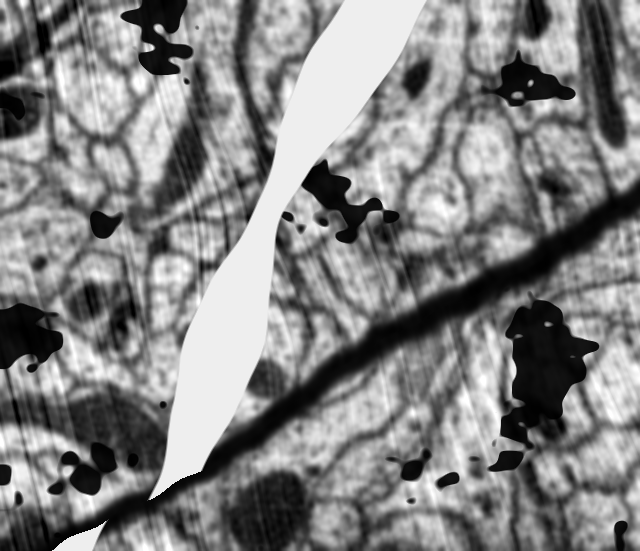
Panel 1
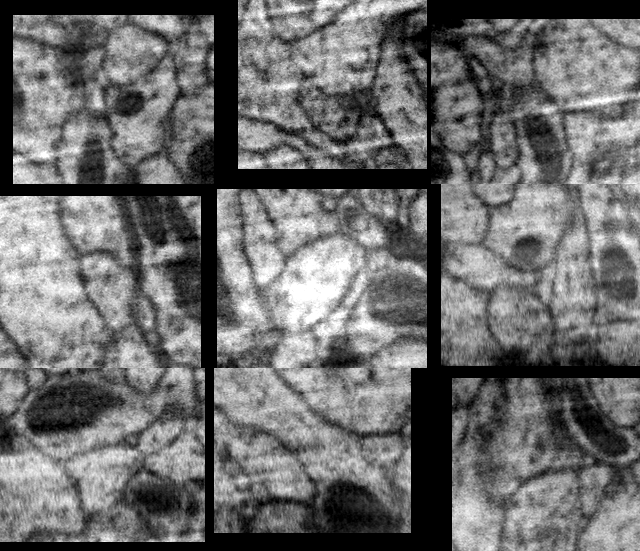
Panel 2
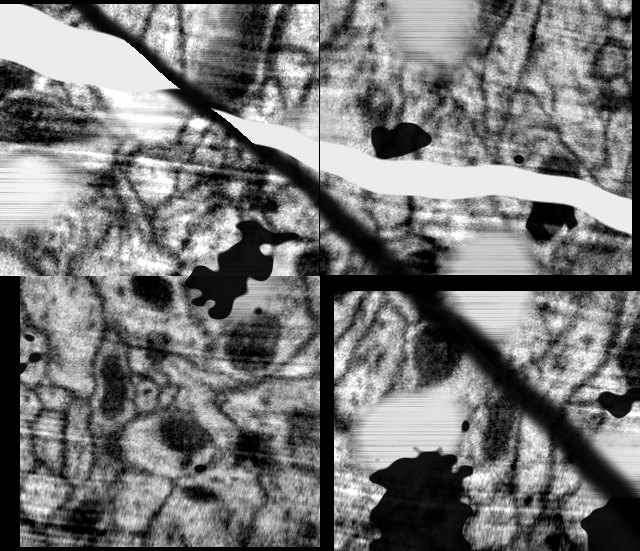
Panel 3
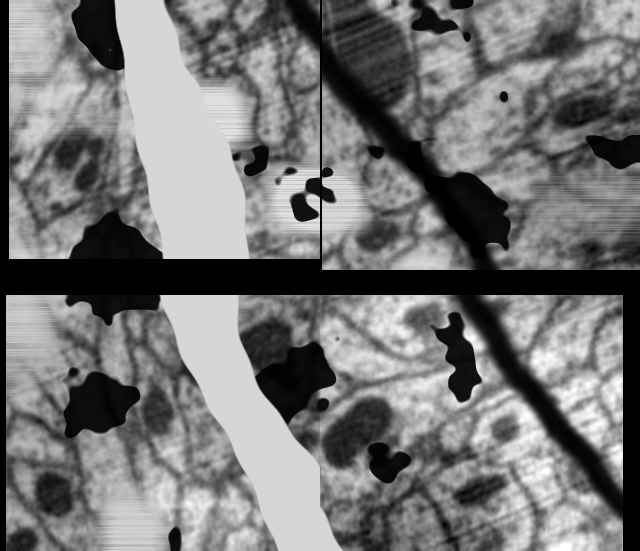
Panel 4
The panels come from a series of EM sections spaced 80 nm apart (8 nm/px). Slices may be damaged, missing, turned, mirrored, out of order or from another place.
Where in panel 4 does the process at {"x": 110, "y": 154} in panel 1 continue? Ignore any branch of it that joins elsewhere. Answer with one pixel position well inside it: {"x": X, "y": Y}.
{"x": 521, "y": 176}

